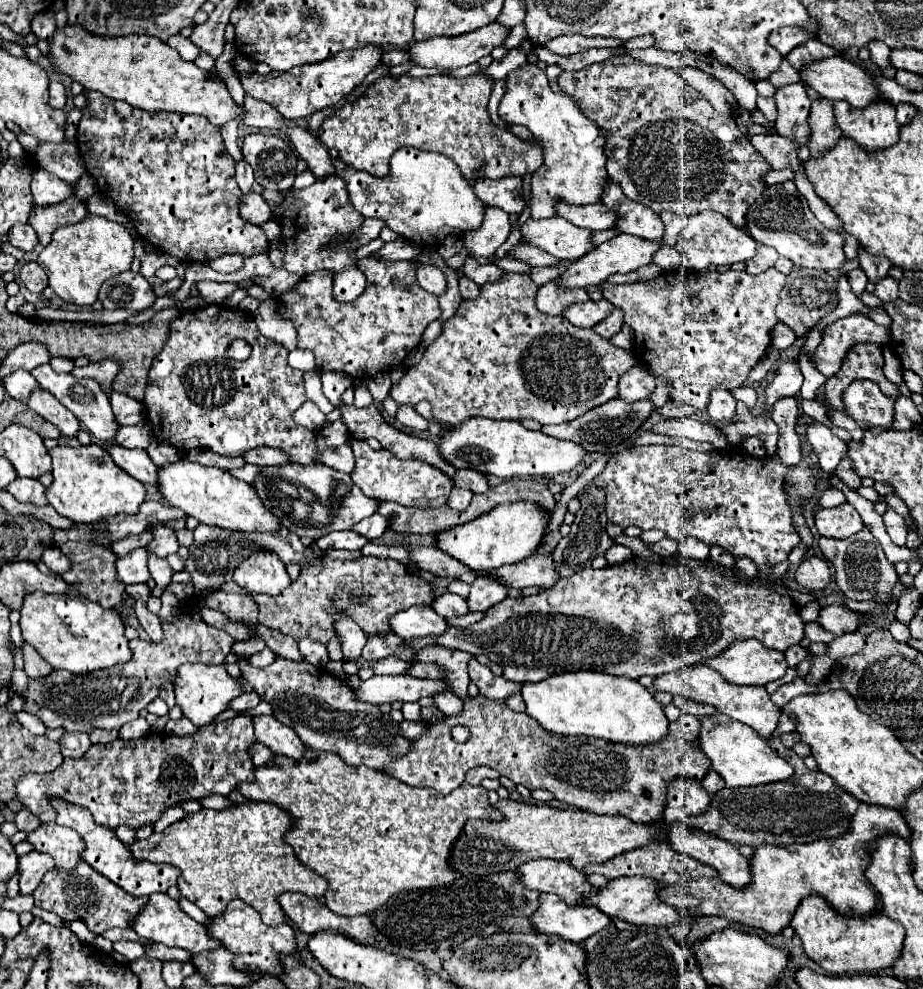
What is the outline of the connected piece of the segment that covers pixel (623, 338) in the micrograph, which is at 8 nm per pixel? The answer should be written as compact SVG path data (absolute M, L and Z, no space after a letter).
M624 325L622 331L620 331L618 335L614 335L610 341L612 341L616 347L622 347L622 349L626 349L626 351L632 351L632 347L634 347L634 331L632 331L628 325Z

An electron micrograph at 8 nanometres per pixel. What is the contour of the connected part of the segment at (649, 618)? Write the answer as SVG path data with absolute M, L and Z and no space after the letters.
M632 557L618 565L604 569L586 567L572 577L560 579L550 591L540 591L530 597L506 597L502 603L490 607L486 617L466 629L450 627L442 639L412 639L406 641L414 649L430 643L468 651L472 655L486 655L504 667L504 677L514 681L542 681L556 673L566 671L602 671L616 677L638 679L642 675L658 677L696 665L710 655L718 655L736 639L758 639L766 647L786 651L804 638L804 623L798 617L798 605L784 595L756 585L752 579L742 577L740 583L730 581L718 571L708 567L672 567L664 561L646 561Z

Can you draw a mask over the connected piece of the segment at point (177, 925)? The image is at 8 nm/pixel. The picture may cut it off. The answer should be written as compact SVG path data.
M166 893L150 895L146 909L142 909L142 915L138 915L138 919L134 923L134 931L140 937L150 939L154 943L162 943L168 947L180 947L180 949L186 949L190 953L204 953L204 951L214 951L214 949L222 947L222 943L218 939L210 937L210 933L206 931L204 925L194 921L190 915L186 915L180 909L180 905L172 897L168 897Z

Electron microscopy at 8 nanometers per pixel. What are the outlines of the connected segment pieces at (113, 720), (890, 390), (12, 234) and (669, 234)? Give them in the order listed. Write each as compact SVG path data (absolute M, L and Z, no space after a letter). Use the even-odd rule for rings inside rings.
M212 591L208 595L192 595L184 603L184 611L172 621L162 621L164 639L160 643L146 643L142 639L132 639L132 661L108 667L106 671L94 671L90 675L70 675L68 671L52 671L46 679L30 679L26 693L26 711L38 715L46 727L64 727L66 731L90 733L94 727L120 729L124 723L140 717L140 711L152 703L166 683L174 683L178 677L178 667L188 663L222 665L230 653L236 639L224 629L216 629L202 619L202 609L216 609L230 619L246 619L242 623L250 637L256 637L258 607L246 595Z
M858 343L858 345L850 347L850 351L846 353L846 359L842 361L840 371L826 379L824 393L826 393L828 407L832 407L836 411L844 411L842 391L852 379L872 379L880 385L880 391L888 399L898 401L900 389L898 389L898 385L890 383L884 377L882 365L884 365L884 357L882 357L882 349L878 343Z
M16 223L8 231L8 241L22 251L32 251L38 245L38 235L34 233L34 229L28 223Z
M662 213L660 219L662 219L664 227L666 227L664 243L670 245L670 247L674 247L676 241L678 241L678 233L680 233L680 231L686 227L686 223L688 223L688 217L682 217L682 215L678 215L678 213Z

